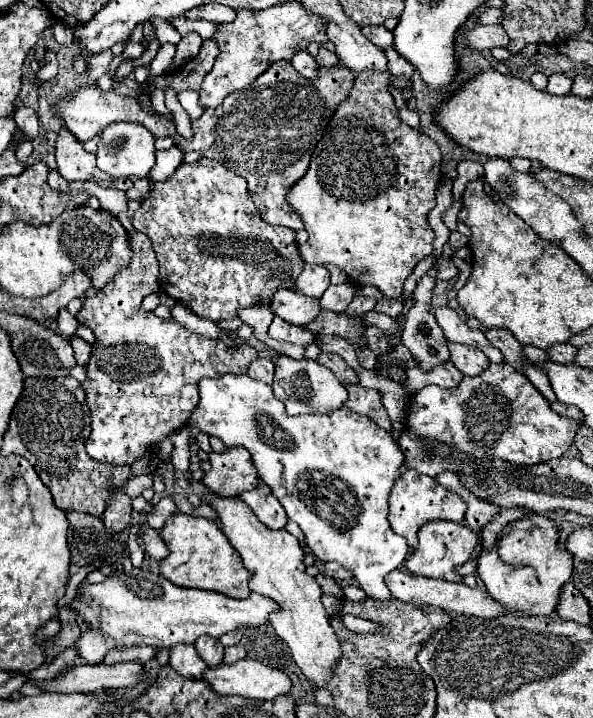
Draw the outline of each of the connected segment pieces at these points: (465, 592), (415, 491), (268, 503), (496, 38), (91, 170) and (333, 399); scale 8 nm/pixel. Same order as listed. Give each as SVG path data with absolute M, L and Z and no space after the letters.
M391 571L385 577L387 587L391 589L393 597L413 605L413 607L439 607L443 611L451 611L457 615L475 615L475 617L493 617L493 615L505 615L505 609L493 601L493 597L479 589L479 587L467 587L465 583L449 583L443 579L433 579L433 577L421 577L421 575L413 575L413 573L405 573L405 571Z
M407 469L395 481L395 485L389 493L389 517L387 519L391 523L391 529L395 533L399 533L401 537L405 537L409 547L415 549L417 547L417 531L419 531L421 525L425 525L429 521L463 523L465 521L465 511L467 511L467 505L459 495L455 495L449 489L445 489L443 485L439 485L433 477L417 473L415 469Z
M259 483L257 489L245 491L239 495L251 511L257 515L261 523L265 523L269 529L283 529L287 523L287 513L277 503L277 499L271 495L271 489L265 483Z
M479 25L473 31L467 33L467 43L473 49L495 49L495 47L507 47L509 39L501 25Z
M61 127L57 143L55 143L55 157L57 157L57 169L67 181L85 181L85 179L97 179L105 185L117 187L121 191L127 191L133 183L131 179L111 179L107 173L99 171L95 167L95 153L87 153L79 139L71 135L65 127Z
M279 355L275 361L275 381L273 395L285 403L285 411L289 415L303 413L331 413L339 409L347 401L347 389L339 383L339 379L315 359L291 359L287 355Z

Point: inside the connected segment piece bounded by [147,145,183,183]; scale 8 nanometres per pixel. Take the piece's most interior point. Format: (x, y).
(167, 161)

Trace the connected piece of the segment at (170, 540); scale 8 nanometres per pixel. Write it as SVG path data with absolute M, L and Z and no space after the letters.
M175 513L161 529L161 537L169 547L169 557L161 561L161 575L171 583L179 587L217 591L235 599L247 599L251 595L251 571L247 571L239 553L231 547L217 521Z

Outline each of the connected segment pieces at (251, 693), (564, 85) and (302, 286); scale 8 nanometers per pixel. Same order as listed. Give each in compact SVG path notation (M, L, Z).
M253 659L207 669L203 679L221 695L241 695L251 699L275 699L291 689L291 679L283 671Z
M551 75L545 91L551 95L569 95L571 85L573 85L573 79L569 79L567 75Z
M305 265L301 275L297 277L295 287L307 297L319 299L329 287L329 271L323 265Z

